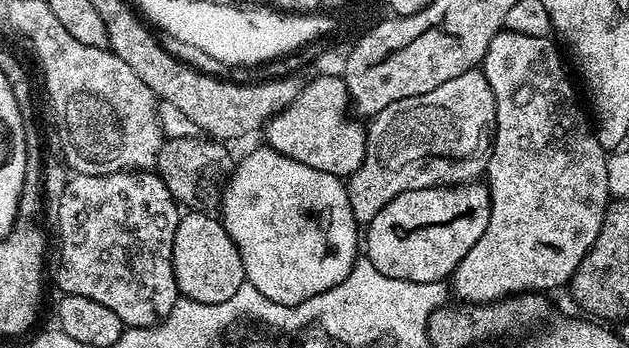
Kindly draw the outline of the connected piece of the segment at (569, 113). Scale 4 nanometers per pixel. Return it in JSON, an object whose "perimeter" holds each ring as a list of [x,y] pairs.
{"perimeter":[[[506,29],[489,41],[481,70],[495,94],[495,138],[485,172],[491,212],[481,241],[461,257],[461,265],[449,277],[456,300],[494,303],[512,293],[548,293],[554,287],[566,288],[597,241],[597,233],[601,233],[611,195],[607,176],[609,155],[597,141],[588,112],[583,112],[575,87],[563,68],[563,59],[551,42],[548,37],[525,37],[525,33]]]}

